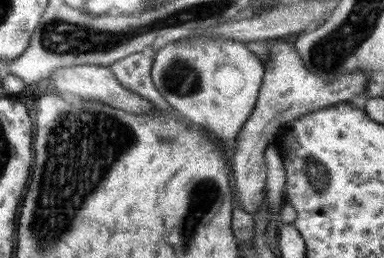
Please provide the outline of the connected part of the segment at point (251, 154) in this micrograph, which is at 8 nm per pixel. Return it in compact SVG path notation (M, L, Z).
M284 41L270 46L266 55L270 55L270 59L263 62L264 75L256 101L257 105L233 142L235 155L232 159L232 170L236 190L233 190L232 196L233 198L237 196L237 202L233 200L233 207L237 203L237 206L241 206L251 215L258 211L265 198L267 167L264 154L266 148L276 142L284 124L313 110L331 107L338 103L361 102L367 96L364 92L368 87L368 76L364 70L354 70L349 74L338 76L333 82L325 82L316 74L312 75L305 68L297 52Z

